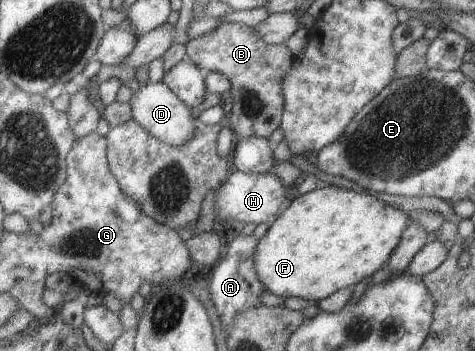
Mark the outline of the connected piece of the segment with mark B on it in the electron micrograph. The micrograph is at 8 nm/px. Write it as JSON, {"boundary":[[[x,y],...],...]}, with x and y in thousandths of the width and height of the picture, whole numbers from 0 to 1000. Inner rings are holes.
{"boundary":[[[469,60],[446,88],[398,111],[392,165],[429,208],[465,208],[482,234],[486,325],[482,362],[501,393],[543,387],[566,393],[585,365],[594,322],[589,228],[608,199],[619,157],[596,125],[573,128],[552,117],[543,91],[512,66]]]}

